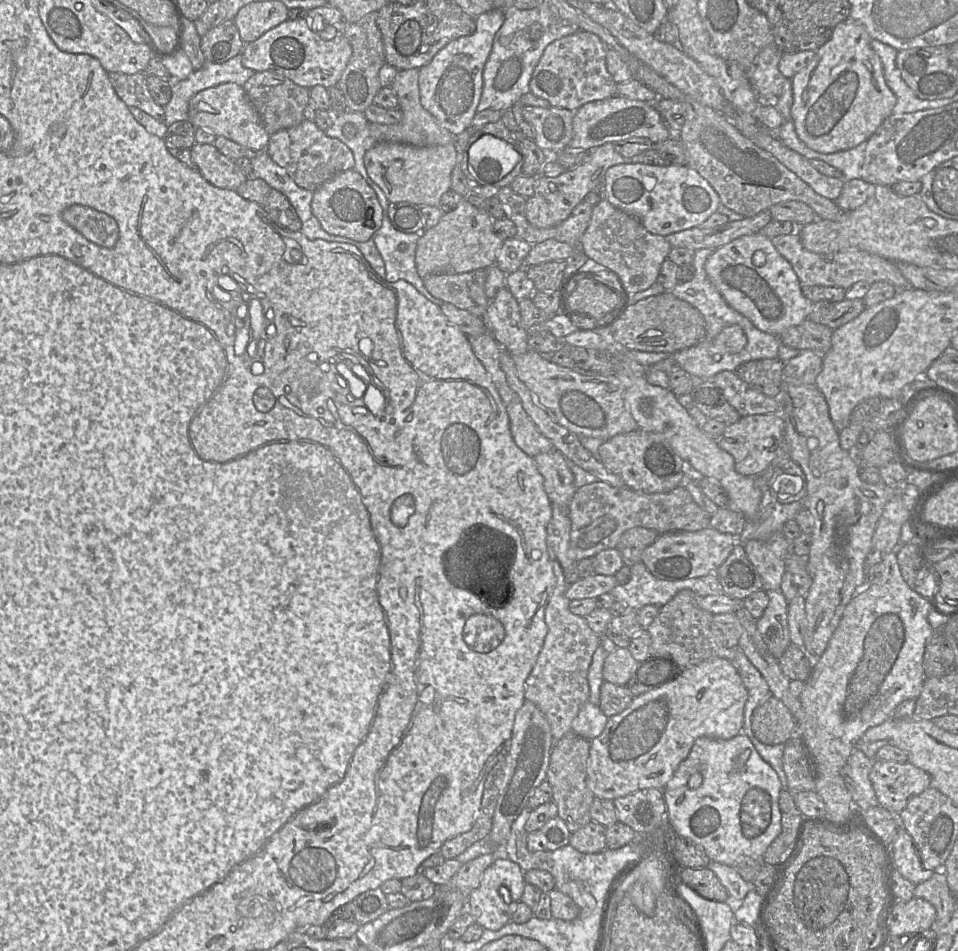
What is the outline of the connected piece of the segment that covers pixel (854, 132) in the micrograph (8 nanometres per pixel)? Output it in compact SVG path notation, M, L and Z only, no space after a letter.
M850 18L840 22L831 38L818 50L813 61L792 79L793 104L791 116L799 139L809 148L830 154L849 150L867 141L880 125L892 115L897 99L886 84L879 56L871 47L872 38L865 27Z

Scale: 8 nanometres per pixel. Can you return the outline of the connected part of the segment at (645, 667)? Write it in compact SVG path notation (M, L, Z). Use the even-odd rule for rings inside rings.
M648 656L637 664L626 687L637 697L674 680L682 670L672 657Z

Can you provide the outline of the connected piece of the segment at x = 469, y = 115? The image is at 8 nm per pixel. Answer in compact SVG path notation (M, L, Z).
M492 10L475 18L476 30L472 35L460 37L442 48L432 61L419 69L419 96L421 105L438 123L452 135L466 130L477 113L477 106L483 91L483 72L490 56L496 33L505 21L503 10Z

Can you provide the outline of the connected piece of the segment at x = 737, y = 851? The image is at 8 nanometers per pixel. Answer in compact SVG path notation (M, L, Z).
M743 733L727 740L699 737L663 792L667 807L668 845L670 836L689 838L700 845L712 862L735 866L739 859L762 859L770 844L781 833L780 779Z

